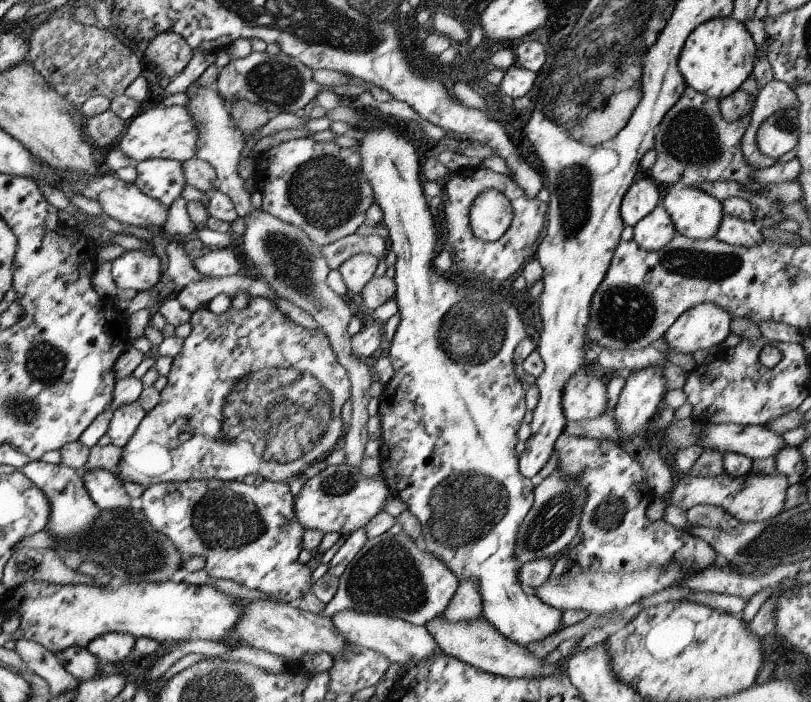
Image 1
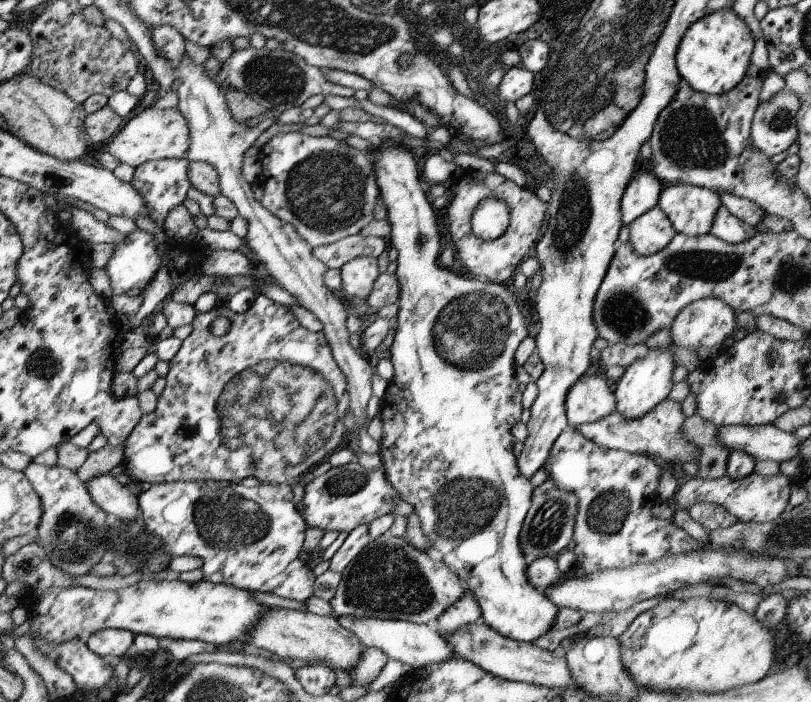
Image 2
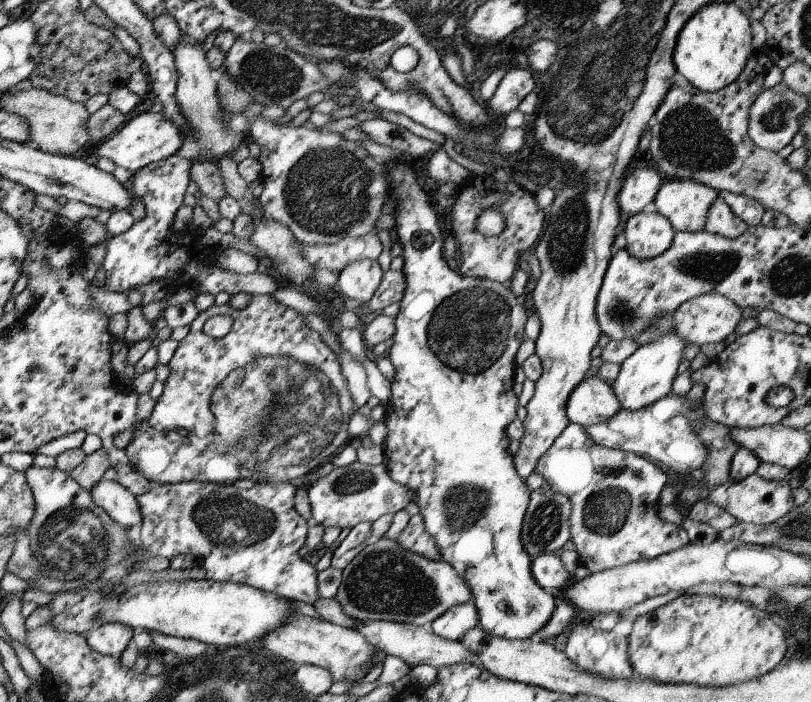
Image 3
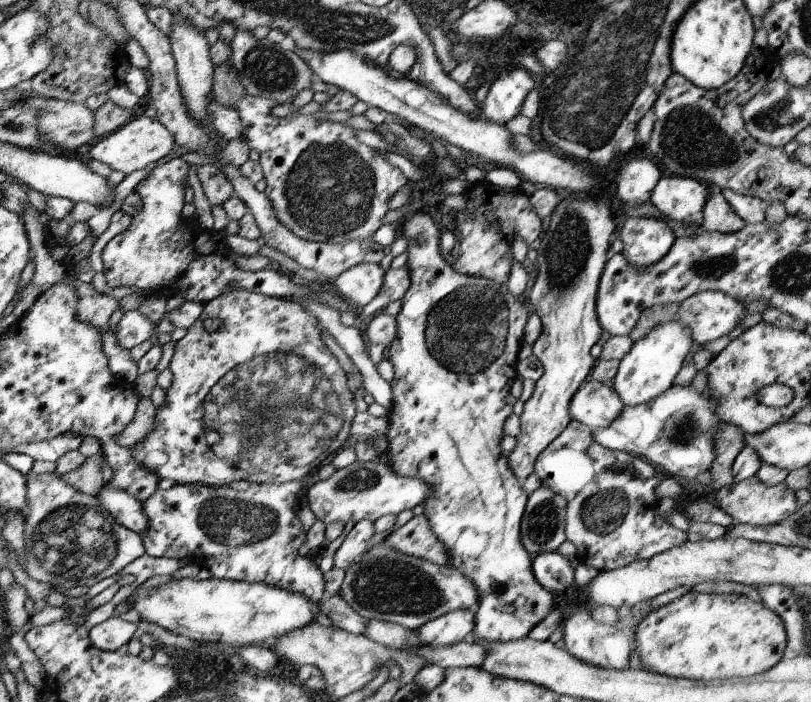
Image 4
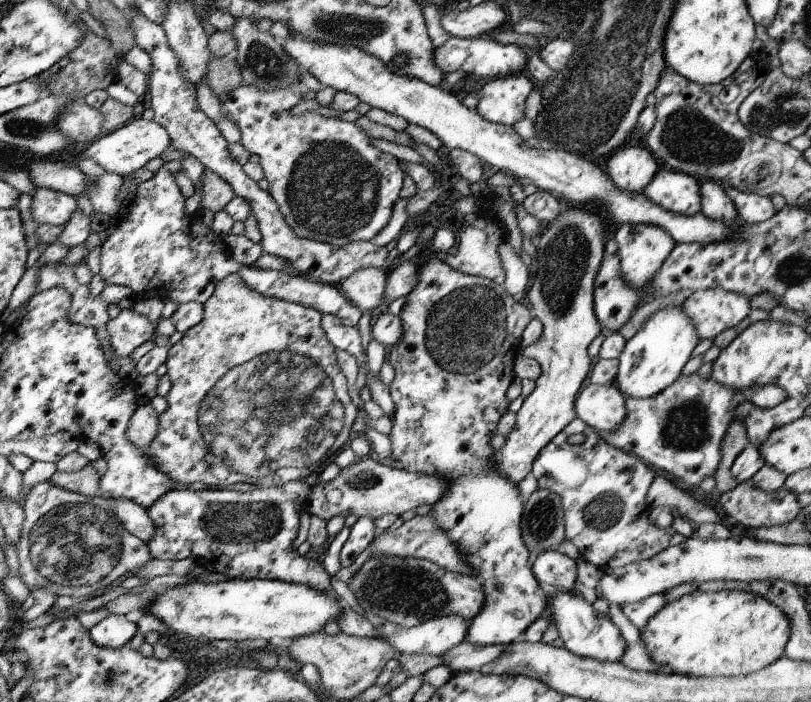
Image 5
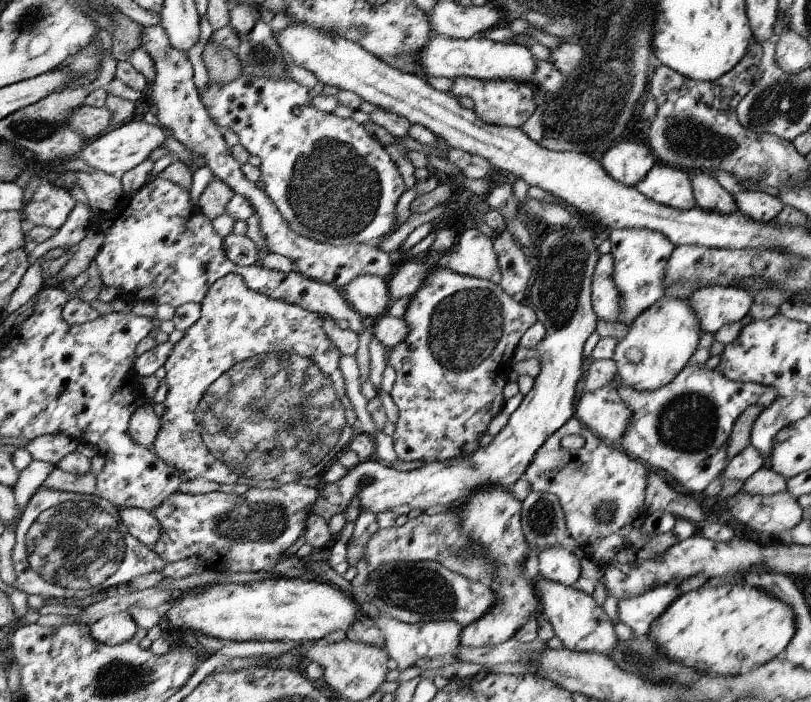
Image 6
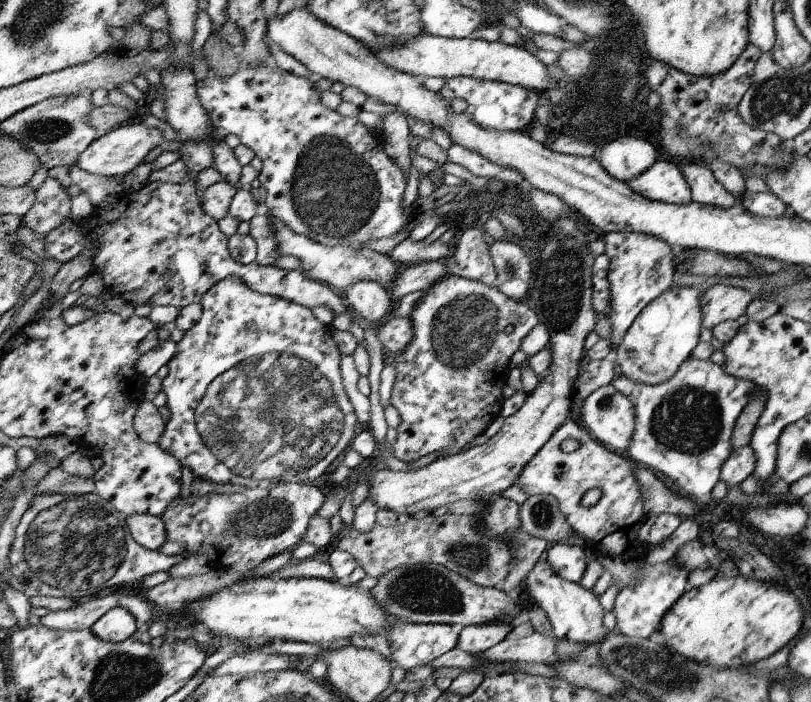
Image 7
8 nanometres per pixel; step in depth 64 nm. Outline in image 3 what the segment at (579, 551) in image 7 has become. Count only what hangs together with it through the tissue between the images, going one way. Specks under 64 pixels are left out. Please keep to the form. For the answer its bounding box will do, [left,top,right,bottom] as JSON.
[531,554,573,594]

